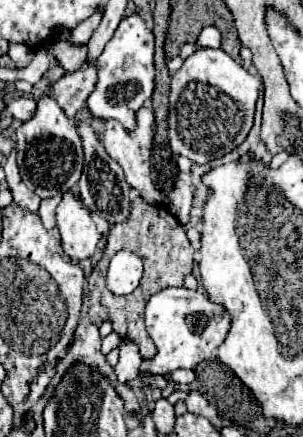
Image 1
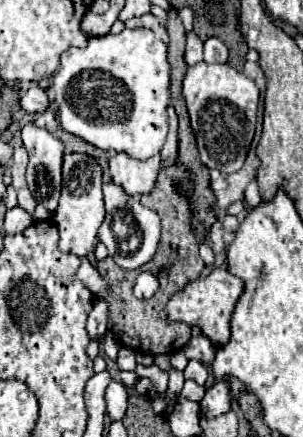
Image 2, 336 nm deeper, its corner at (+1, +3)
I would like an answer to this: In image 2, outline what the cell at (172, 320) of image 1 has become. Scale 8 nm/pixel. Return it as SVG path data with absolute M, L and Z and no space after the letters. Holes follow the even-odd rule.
M214 269L208 277L198 277L190 283L186 283L184 289L176 291L166 307L166 319L170 323L182 321L190 327L198 327L202 335L206 335L212 345L224 347L230 341L230 315L234 311L234 303L238 301L238 295L242 293L242 281L234 275L230 275L226 269Z

